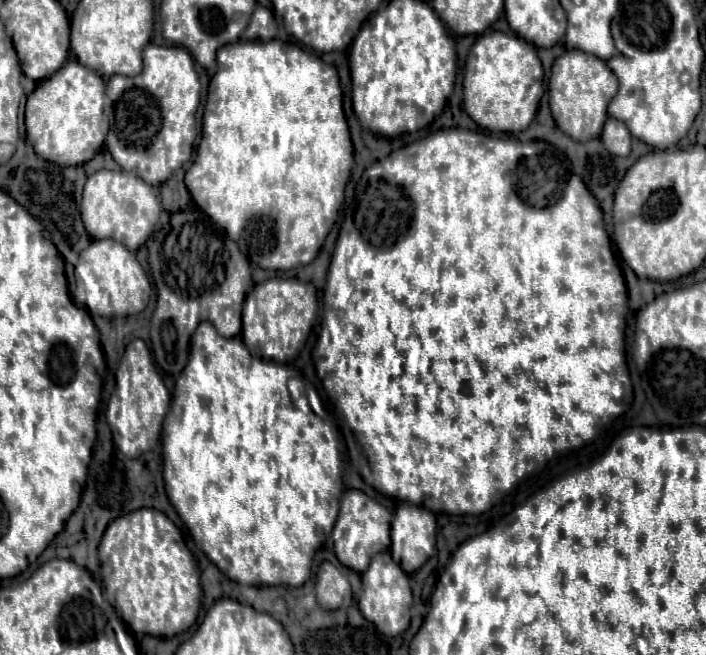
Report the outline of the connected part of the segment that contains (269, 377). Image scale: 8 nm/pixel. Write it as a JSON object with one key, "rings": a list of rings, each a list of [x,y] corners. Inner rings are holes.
{"rings":[[[200,322],[190,346],[190,358],[186,368],[182,370],[180,378],[176,380],[175,390],[169,411],[162,426],[162,454],[163,454],[163,477],[166,482],[166,494],[176,508],[178,514],[182,514],[182,522],[188,526],[190,534],[194,536],[196,546],[234,582],[250,586],[302,586],[310,578],[310,564],[314,558],[314,552],[326,542],[328,534],[334,528],[334,522],[338,518],[339,499],[342,494],[341,453],[338,450],[339,436],[337,427],[331,419],[326,406],[321,401],[318,392],[314,390],[311,399],[301,396],[296,400],[290,398],[287,382],[289,379],[287,366],[276,364],[274,361],[256,358],[250,354],[244,346],[242,338],[224,338],[220,336],[210,322]],[[258,400],[264,400],[268,406],[256,406]]]}

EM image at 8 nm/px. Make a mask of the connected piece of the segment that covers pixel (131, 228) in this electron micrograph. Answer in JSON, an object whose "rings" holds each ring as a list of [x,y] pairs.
{"rings":[[[98,170],[86,180],[80,216],[92,238],[112,238],[124,244],[130,252],[136,252],[158,222],[160,202],[156,188],[146,184],[142,178],[128,172]]]}

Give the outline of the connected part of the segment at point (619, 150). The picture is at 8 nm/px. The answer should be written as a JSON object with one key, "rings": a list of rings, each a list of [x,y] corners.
{"rings":[[[608,118],[606,124],[604,124],[604,130],[602,130],[600,138],[602,138],[604,148],[610,154],[614,154],[614,156],[628,156],[630,154],[632,136],[630,136],[626,124],[622,124],[620,120]]]}

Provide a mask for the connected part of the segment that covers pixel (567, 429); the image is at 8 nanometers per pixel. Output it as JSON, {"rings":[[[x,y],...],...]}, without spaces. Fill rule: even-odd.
{"rings":[[[462,128],[443,129],[430,134],[422,139],[410,143],[400,150],[394,150],[390,156],[398,156],[398,158],[384,158],[378,164],[372,164],[370,168],[364,170],[362,180],[358,184],[358,188],[348,186],[348,194],[358,194],[360,204],[356,210],[356,216],[353,218],[352,213],[345,216],[342,228],[340,230],[332,258],[330,258],[330,268],[328,268],[328,280],[324,288],[324,322],[326,322],[326,330],[322,330],[322,334],[318,337],[316,347],[313,351],[313,362],[318,374],[318,378],[322,380],[324,389],[329,399],[333,402],[336,410],[337,418],[348,448],[349,457],[352,465],[362,474],[362,478],[366,480],[366,484],[370,484],[372,488],[376,488],[380,494],[398,498],[398,500],[406,500],[410,504],[416,506],[424,506],[430,512],[448,512],[448,514],[482,514],[490,509],[492,505],[503,498],[503,496],[517,485],[523,478],[527,476],[527,464],[536,461],[536,456],[546,456],[550,458],[552,454],[558,450],[566,450],[572,446],[580,446],[586,440],[594,438],[596,430],[601,428],[606,420],[614,419],[623,414],[624,407],[627,405],[627,396],[633,396],[631,381],[625,360],[625,344],[624,333],[626,328],[625,315],[628,310],[628,292],[625,284],[623,272],[617,263],[613,246],[606,230],[604,230],[604,218],[602,218],[602,210],[598,206],[598,202],[594,200],[594,196],[588,192],[588,188],[584,186],[580,176],[572,176],[568,180],[566,186],[566,196],[562,196],[562,200],[554,206],[546,206],[546,208],[526,208],[526,204],[522,204],[522,200],[518,200],[514,188],[512,188],[512,170],[518,164],[520,158],[524,156],[534,156],[536,152],[536,141],[521,142],[513,137],[495,137],[480,132],[474,132]],[[350,250],[356,252],[356,256],[350,254]]]}

